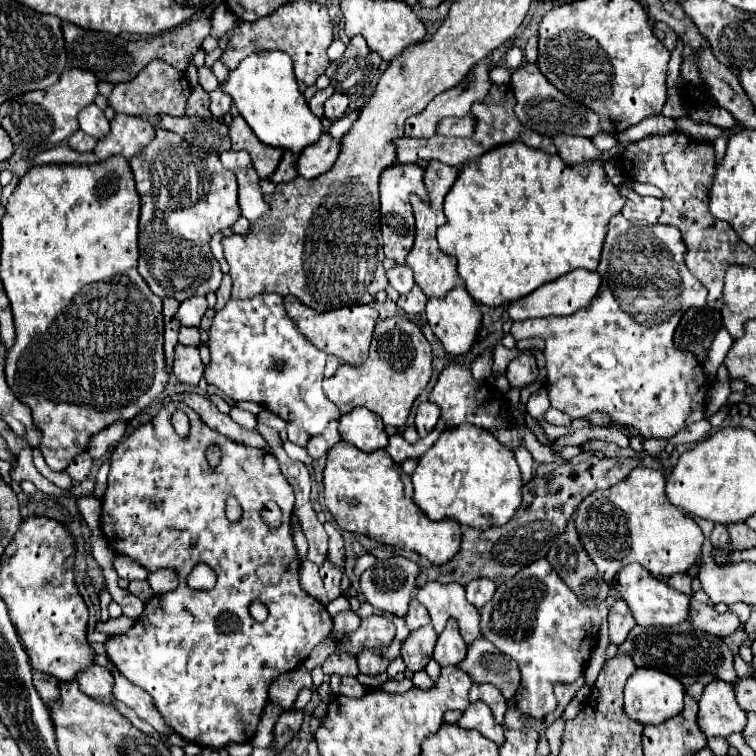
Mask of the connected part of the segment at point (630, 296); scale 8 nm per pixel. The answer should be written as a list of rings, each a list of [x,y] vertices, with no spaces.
[[[622,214],[614,216],[608,224],[608,236],[604,240],[604,250],[602,250],[602,258],[598,264],[598,274],[602,276],[602,286],[598,290],[598,294],[594,296],[594,300],[590,302],[588,308],[578,310],[570,316],[556,316],[556,318],[540,318],[540,320],[524,320],[514,322],[510,334],[518,340],[518,338],[532,338],[538,336],[546,342],[546,370],[548,370],[548,382],[546,382],[546,390],[552,402],[552,408],[558,408],[566,414],[570,414],[572,418],[584,418],[594,410],[606,412],[612,416],[614,422],[620,422],[622,426],[634,426],[642,432],[644,438],[670,438],[676,436],[680,430],[684,430],[688,424],[698,422],[704,418],[704,410],[706,410],[706,392],[708,392],[708,380],[702,372],[702,366],[698,364],[698,360],[694,358],[692,352],[686,350],[678,350],[672,342],[674,338],[674,330],[680,322],[680,316],[684,314],[684,310],[688,310],[690,306],[704,306],[706,304],[706,288],[690,274],[690,270],[686,268],[684,262],[686,256],[686,244],[680,236],[680,232],[674,226],[662,226],[662,224],[644,224],[642,220],[626,220]]]

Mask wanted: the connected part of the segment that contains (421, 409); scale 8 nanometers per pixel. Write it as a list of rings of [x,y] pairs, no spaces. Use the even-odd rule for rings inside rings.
[[[426,400],[426,402],[422,402],[422,404],[418,406],[414,424],[416,424],[416,430],[418,430],[420,438],[424,438],[424,436],[436,426],[438,418],[440,418],[440,408],[438,408],[436,404],[432,404],[430,400]]]

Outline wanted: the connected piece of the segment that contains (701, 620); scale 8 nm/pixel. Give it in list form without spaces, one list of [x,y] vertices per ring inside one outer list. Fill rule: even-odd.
[[[690,600],[690,616],[688,622],[704,632],[714,636],[730,636],[740,626],[740,618],[734,612],[716,612],[710,604],[700,604],[698,600]]]

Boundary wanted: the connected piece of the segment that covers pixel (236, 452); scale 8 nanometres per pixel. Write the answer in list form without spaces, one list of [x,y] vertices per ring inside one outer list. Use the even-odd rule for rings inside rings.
[[[176,402],[176,404],[166,404],[164,410],[158,412],[158,416],[154,418],[154,422],[148,422],[148,424],[142,424],[140,428],[136,428],[136,432],[132,432],[128,438],[124,438],[114,450],[112,450],[112,458],[110,458],[110,474],[108,474],[108,488],[106,488],[106,494],[104,494],[104,502],[102,502],[102,532],[108,540],[108,544],[112,546],[112,550],[116,554],[126,554],[130,556],[132,560],[140,562],[142,566],[148,566],[148,570],[154,570],[154,566],[172,566],[180,578],[180,584],[176,590],[172,592],[166,592],[164,594],[155,595],[145,604],[144,612],[142,616],[136,620],[136,624],[126,632],[126,634],[118,634],[118,636],[110,636],[108,642],[104,644],[106,646],[106,654],[108,658],[112,660],[112,664],[136,686],[144,688],[158,712],[164,716],[166,724],[178,732],[184,740],[192,742],[192,744],[200,744],[200,746],[210,746],[210,748],[224,748],[226,744],[230,742],[250,742],[254,738],[254,732],[256,732],[256,724],[258,724],[258,718],[264,710],[264,706],[268,704],[268,686],[270,682],[282,674],[282,672],[288,672],[296,666],[300,666],[308,656],[310,652],[320,644],[324,642],[326,638],[332,636],[334,632],[334,622],[328,614],[328,610],[312,596],[308,596],[302,588],[300,588],[300,582],[298,582],[298,568],[300,568],[300,560],[296,556],[296,548],[294,548],[294,542],[292,542],[292,534],[290,534],[290,512],[294,510],[294,492],[292,492],[292,486],[288,484],[288,480],[282,476],[280,468],[278,468],[278,462],[276,458],[268,452],[268,450],[258,450],[258,448],[248,448],[248,446],[242,446],[242,444],[236,444],[232,440],[228,440],[226,436],[220,436],[218,432],[212,432],[210,428],[206,428],[206,424],[200,420],[200,416],[196,416],[196,412],[192,412],[192,408],[188,408],[184,402]],[[176,410],[184,410],[190,418],[190,432],[186,438],[180,438],[176,434],[176,430],[172,428],[170,424],[170,416],[176,412]],[[208,444],[218,444],[220,450],[222,450],[222,462],[214,468],[208,466],[206,458],[204,458],[204,450]],[[234,496],[244,514],[242,514],[242,520],[240,522],[228,522],[226,516],[224,516],[224,508],[226,508],[226,500]],[[268,500],[274,500],[280,510],[282,510],[282,526],[278,530],[270,530],[266,528],[266,524],[260,520],[260,510],[262,506],[268,502]],[[198,562],[204,562],[208,564],[218,580],[216,580],[216,586],[212,590],[194,590],[186,584],[186,578],[190,574],[190,570],[198,564]],[[254,600],[262,600],[262,604],[266,604],[268,608],[268,620],[264,624],[258,624],[250,618],[248,614],[248,606],[254,602]]]

